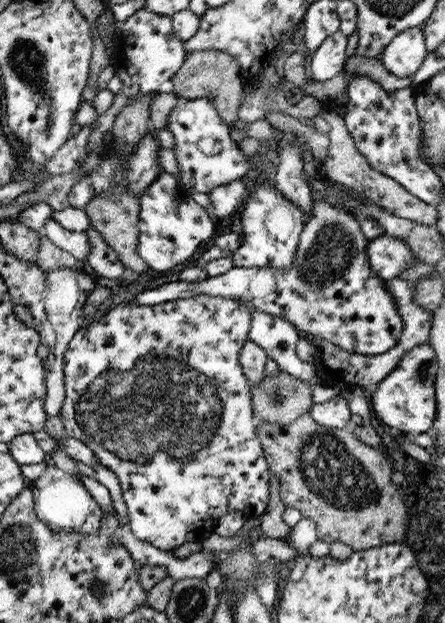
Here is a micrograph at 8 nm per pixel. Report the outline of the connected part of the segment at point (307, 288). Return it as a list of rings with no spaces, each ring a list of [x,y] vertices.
[[[313,191],[310,193],[311,196],[311,213],[309,217],[304,217],[303,228],[301,229],[301,234],[299,235],[299,241],[297,241],[297,247],[295,247],[295,255],[293,255],[293,261],[288,268],[284,270],[278,270],[273,266],[265,266],[264,268],[253,268],[249,270],[244,270],[242,267],[232,267],[225,274],[221,274],[215,277],[208,277],[201,282],[167,282],[167,284],[159,285],[153,289],[147,289],[140,294],[137,294],[133,299],[125,302],[134,302],[138,306],[147,306],[162,304],[163,302],[175,301],[181,298],[192,298],[193,296],[199,294],[205,294],[213,297],[235,299],[239,301],[244,301],[247,305],[250,305],[253,309],[260,311],[264,314],[269,314],[271,317],[280,317],[282,320],[290,322],[297,332],[304,336],[312,335],[313,337],[318,337],[323,341],[329,342],[332,346],[337,346],[340,350],[346,351],[347,353],[353,353],[357,355],[381,355],[388,352],[395,344],[399,341],[401,332],[403,331],[403,322],[401,321],[400,315],[397,313],[397,304],[395,303],[394,297],[388,292],[386,284],[381,278],[378,278],[375,274],[372,274],[372,268],[370,268],[369,261],[367,261],[367,253],[365,253],[365,248],[367,248],[368,240],[363,237],[361,229],[359,229],[359,222],[351,217],[351,213],[343,211],[339,205],[335,203],[329,203],[325,201],[325,197],[319,193],[319,191]]]

